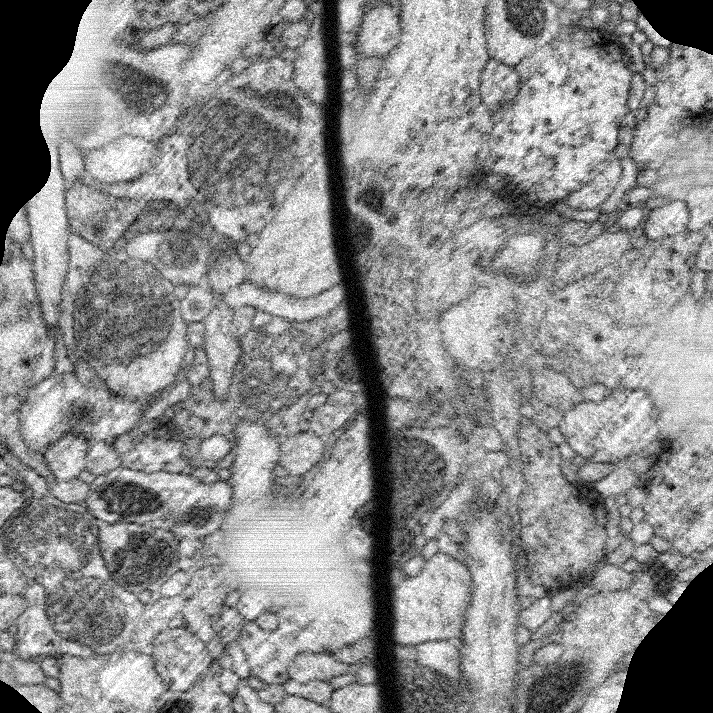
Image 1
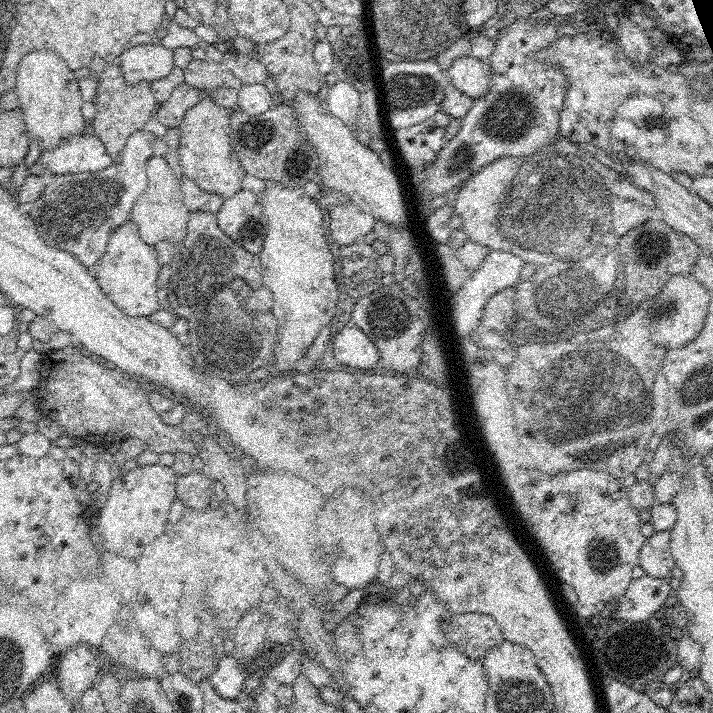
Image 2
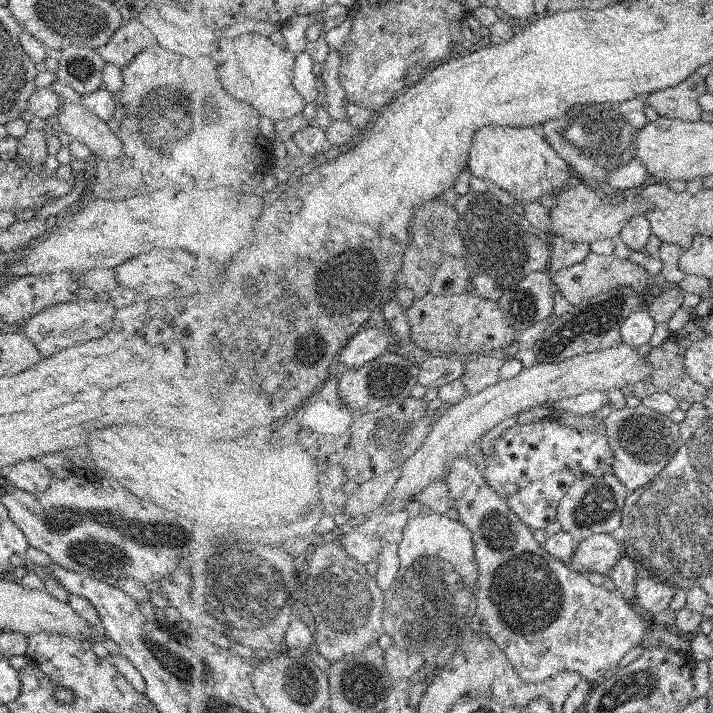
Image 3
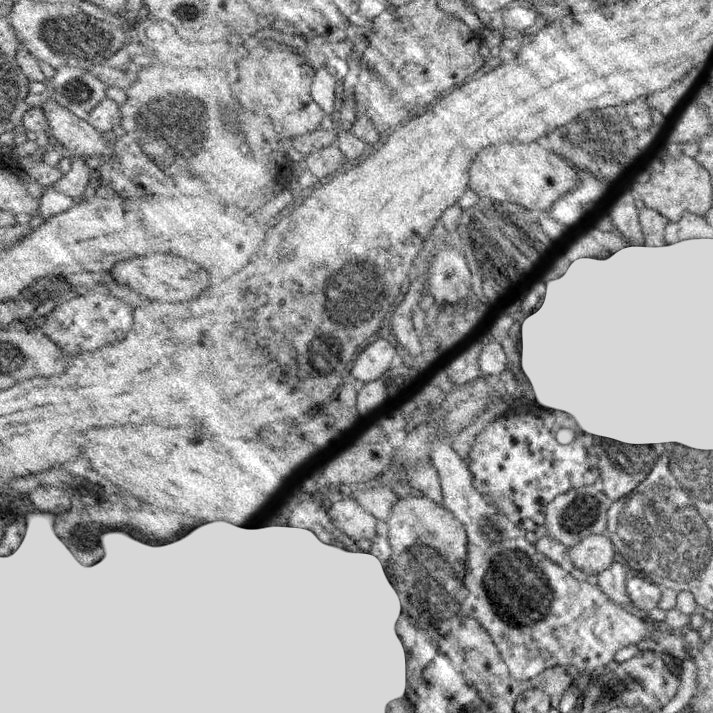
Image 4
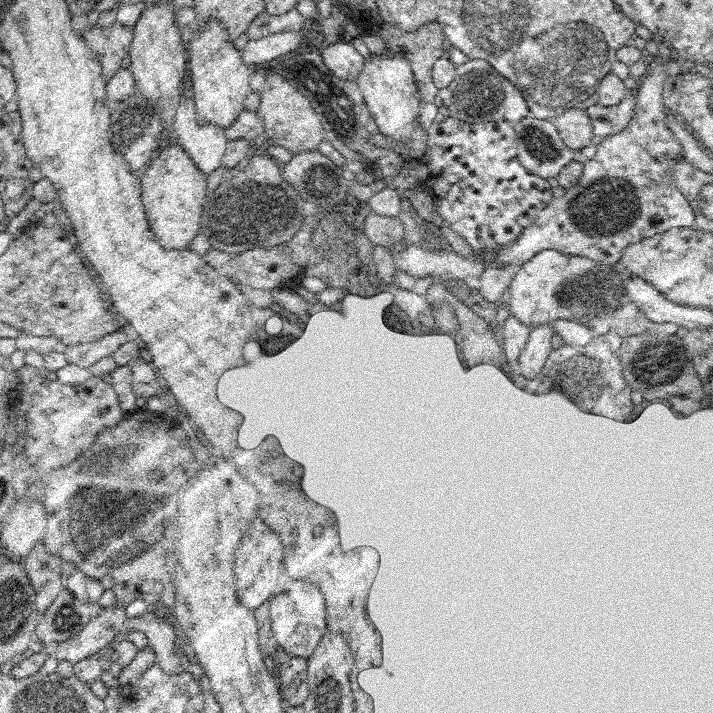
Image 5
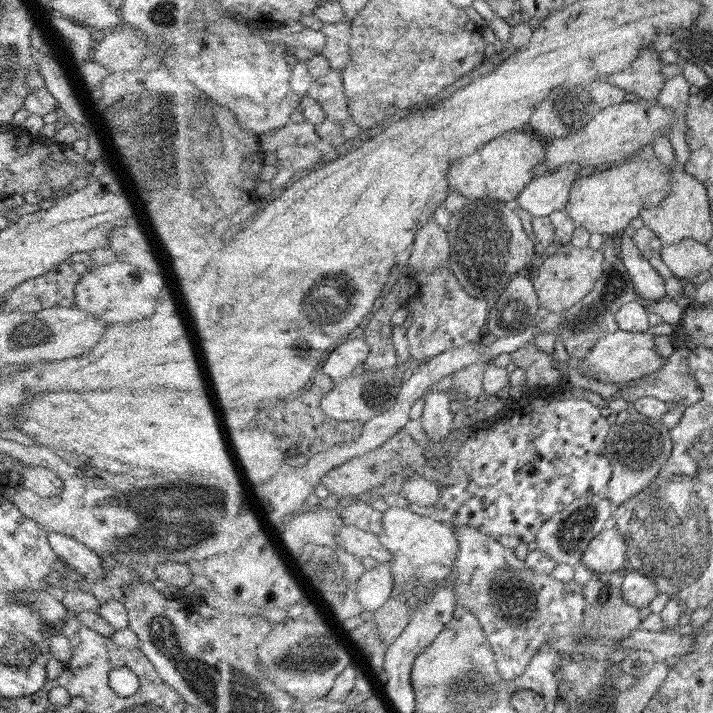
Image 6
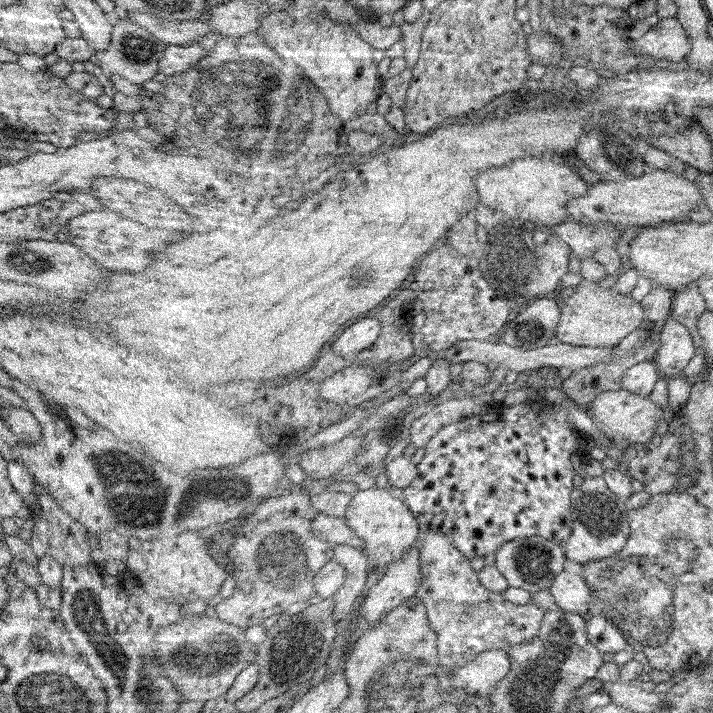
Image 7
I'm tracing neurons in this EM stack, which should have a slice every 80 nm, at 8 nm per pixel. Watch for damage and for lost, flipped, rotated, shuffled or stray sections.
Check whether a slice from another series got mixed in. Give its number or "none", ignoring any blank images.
none

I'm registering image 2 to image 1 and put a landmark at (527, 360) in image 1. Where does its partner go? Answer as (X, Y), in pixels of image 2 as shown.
(231, 501)

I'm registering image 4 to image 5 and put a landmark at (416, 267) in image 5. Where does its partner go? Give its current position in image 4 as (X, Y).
(430, 394)

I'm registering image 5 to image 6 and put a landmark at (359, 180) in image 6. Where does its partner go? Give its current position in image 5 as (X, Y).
(169, 334)

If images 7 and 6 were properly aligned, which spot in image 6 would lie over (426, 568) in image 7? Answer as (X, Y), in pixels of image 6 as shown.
(469, 573)

